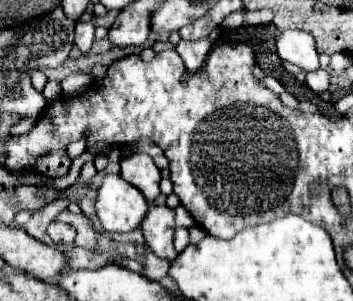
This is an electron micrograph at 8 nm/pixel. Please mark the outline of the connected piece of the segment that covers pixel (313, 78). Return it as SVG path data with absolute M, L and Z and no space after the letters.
M317 70L317 72L309 72L307 78L305 78L305 84L315 92L315 94L321 94L321 92L327 92L327 86L329 86L329 74L325 70Z

